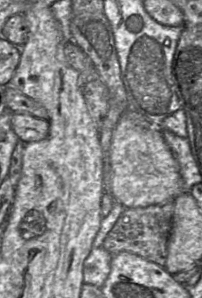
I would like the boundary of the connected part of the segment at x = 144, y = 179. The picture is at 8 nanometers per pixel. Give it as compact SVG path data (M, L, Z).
M124 113L114 130L111 143L111 193L114 199L125 208L146 207L176 199L184 191L186 188L178 164L160 129L141 126Z

